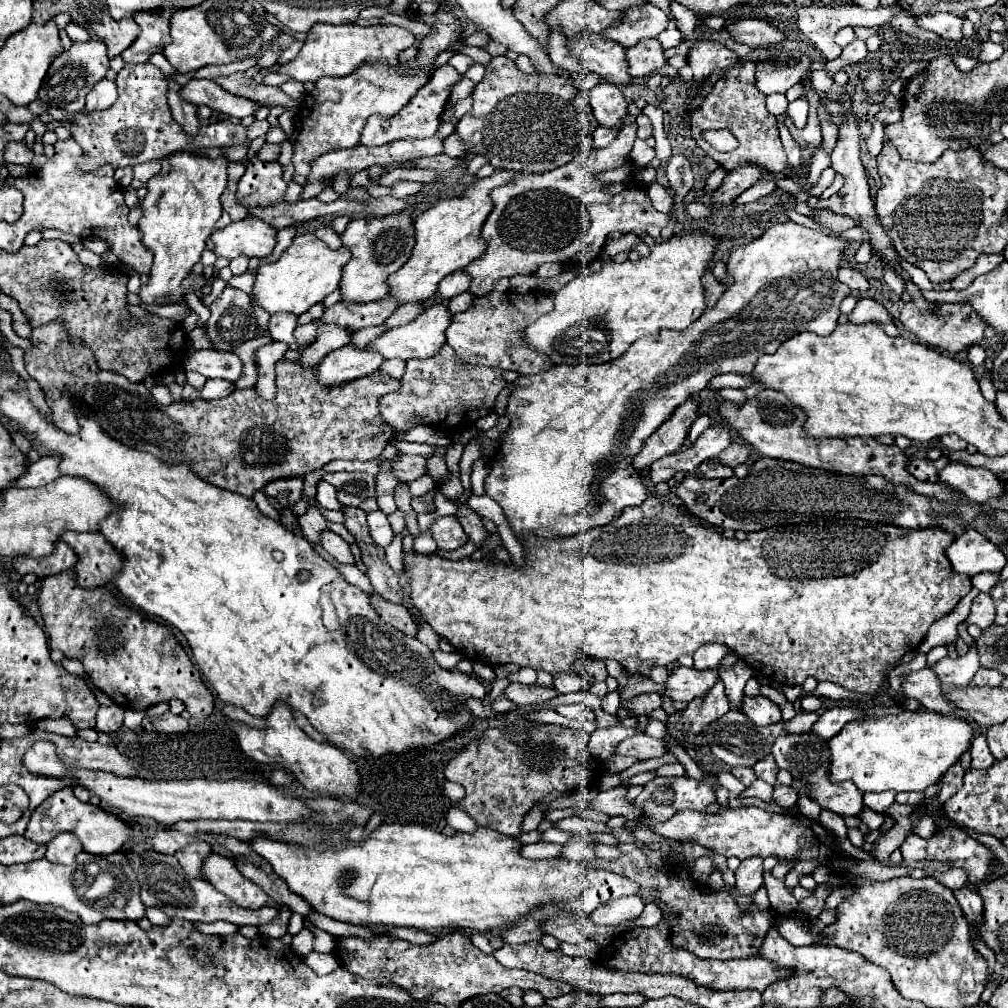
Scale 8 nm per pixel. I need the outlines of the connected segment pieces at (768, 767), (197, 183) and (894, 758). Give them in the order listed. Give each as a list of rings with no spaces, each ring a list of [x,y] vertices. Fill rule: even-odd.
[[[767,755],[765,759],[761,759],[761,761],[757,761],[757,763],[753,765],[753,771],[755,771],[757,779],[763,779],[765,783],[775,785],[775,777],[777,777],[779,767],[775,765],[775,759],[773,759],[771,755]]]
[[[175,153],[165,159],[161,171],[147,181],[149,193],[141,201],[145,213],[137,225],[143,233],[143,245],[153,253],[149,279],[139,291],[145,305],[169,305],[183,301],[181,283],[191,273],[193,265],[199,263],[205,243],[213,233],[213,225],[223,213],[219,197],[227,187],[225,163],[225,157],[209,159],[195,157],[191,153]]]
[[[905,711],[901,715],[885,717],[867,717],[867,721],[853,721],[843,727],[839,735],[829,739],[829,781],[853,781],[861,793],[879,793],[879,791],[925,791],[929,785],[937,783],[941,775],[959,761],[963,751],[969,749],[973,729],[969,723],[957,715],[937,715],[929,711]]]

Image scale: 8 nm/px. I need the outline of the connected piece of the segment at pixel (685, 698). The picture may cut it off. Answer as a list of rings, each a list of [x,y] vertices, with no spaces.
[[[727,653],[717,667],[713,669],[687,669],[687,667],[677,667],[673,673],[669,673],[669,679],[665,683],[665,695],[673,697],[675,701],[689,703],[693,699],[703,699],[709,689],[717,683],[719,671],[725,667],[733,667],[737,657],[733,653]]]

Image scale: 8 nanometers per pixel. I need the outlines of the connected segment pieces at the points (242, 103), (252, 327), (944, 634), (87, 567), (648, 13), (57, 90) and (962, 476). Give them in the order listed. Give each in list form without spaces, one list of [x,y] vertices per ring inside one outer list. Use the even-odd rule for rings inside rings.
[[[191,79],[185,87],[179,89],[179,95],[181,95],[181,99],[185,99],[197,107],[207,105],[215,111],[219,109],[221,113],[237,117],[237,119],[253,115],[257,109],[257,103],[247,101],[245,97],[237,97],[209,79]]]
[[[225,287],[209,309],[211,317],[205,323],[205,333],[215,351],[235,351],[241,343],[255,337],[257,317],[247,293]]]
[[[973,587],[973,589],[957,603],[957,607],[955,607],[951,613],[939,617],[939,619],[931,625],[931,629],[927,631],[927,637],[925,637],[925,641],[917,647],[917,651],[919,651],[919,653],[927,653],[927,651],[929,651],[931,647],[935,647],[935,645],[955,643],[955,641],[959,639],[957,627],[969,617],[973,599],[975,599],[977,595],[979,595],[979,589]]]
[[[65,531],[61,541],[75,549],[75,555],[79,557],[75,575],[81,587],[105,585],[111,581],[111,571],[121,569],[121,555],[105,541],[101,533]]]
[[[649,3],[643,9],[627,11],[621,17],[621,21],[603,29],[601,35],[621,43],[623,47],[631,47],[645,37],[657,37],[661,31],[665,31],[667,23],[669,23],[669,15]]]
[[[89,39],[89,41],[73,41],[71,49],[63,51],[49,67],[39,99],[47,103],[49,107],[61,107],[71,113],[83,111],[85,109],[85,97],[93,89],[97,81],[101,81],[109,71],[109,57],[107,57],[107,47],[99,39]]]
[[[949,463],[939,479],[951,487],[957,487],[967,499],[975,503],[989,503],[991,499],[1005,497],[1005,485],[997,475],[983,467],[967,467],[961,463]]]

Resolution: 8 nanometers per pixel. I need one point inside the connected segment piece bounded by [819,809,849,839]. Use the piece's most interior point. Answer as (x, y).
(830, 819)

